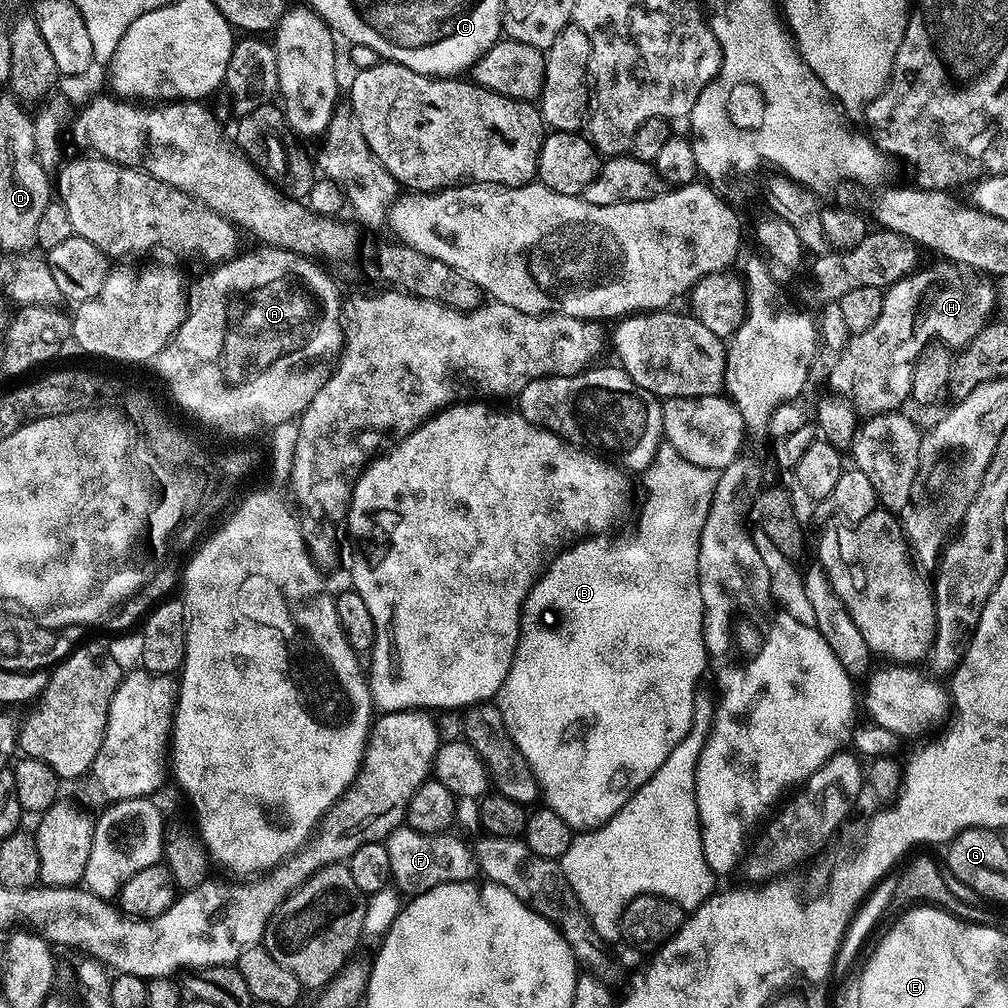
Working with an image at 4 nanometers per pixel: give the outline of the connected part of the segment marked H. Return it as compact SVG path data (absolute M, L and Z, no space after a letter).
M936 263L933 268L921 267L886 289L878 322L870 330L855 333L842 360L832 368L835 389L851 398L861 413L895 412L904 406L900 404L907 405L912 395L914 366L929 345L939 341L949 349L963 350L989 319L988 304L998 300L997 289L988 288L980 296L975 271L955 263Z

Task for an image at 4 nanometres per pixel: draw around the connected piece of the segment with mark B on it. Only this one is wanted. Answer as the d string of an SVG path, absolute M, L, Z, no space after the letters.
M664 442L660 445L652 467L647 473L648 497L640 508L633 536L612 536L613 534L592 534L562 552L551 557L548 568L540 575L540 580L530 590L523 610L520 611L520 637L516 653L512 659L506 680L502 682L498 701L504 707L502 727L508 737L516 743L518 750L526 758L536 783L540 785L543 803L553 808L573 830L587 830L605 824L645 782L670 758L670 750L686 738L692 725L694 694L701 687L700 675L709 667L708 651L704 645L704 603L700 589L698 556L702 526L708 517L712 499L716 493L717 473L687 461L676 452L674 446Z

